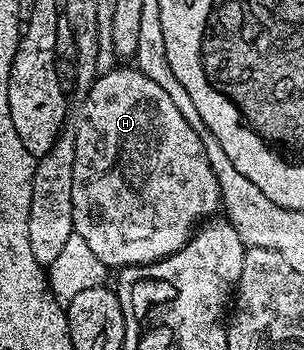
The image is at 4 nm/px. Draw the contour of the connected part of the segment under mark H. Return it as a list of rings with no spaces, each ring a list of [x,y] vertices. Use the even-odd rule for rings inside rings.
[[[113,67],[109,73],[102,73],[97,76],[96,81],[90,87],[88,93],[83,94],[84,103],[80,107],[80,118],[74,125],[76,142],[74,143],[74,163],[73,163],[73,227],[78,235],[82,235],[82,240],[89,245],[90,251],[102,259],[106,267],[123,267],[125,265],[145,265],[161,261],[172,253],[177,253],[183,245],[194,236],[198,226],[205,219],[211,218],[215,209],[219,210],[222,205],[220,198],[220,184],[210,167],[210,159],[206,159],[206,151],[202,147],[200,130],[190,127],[174,107],[174,99],[154,83],[145,73],[140,72],[135,67],[129,69],[120,69]]]

